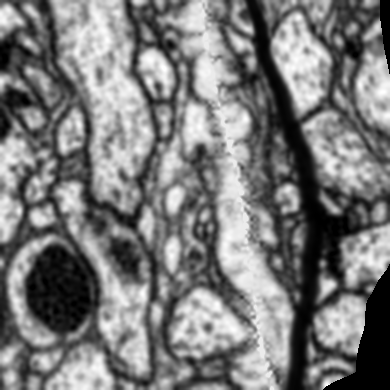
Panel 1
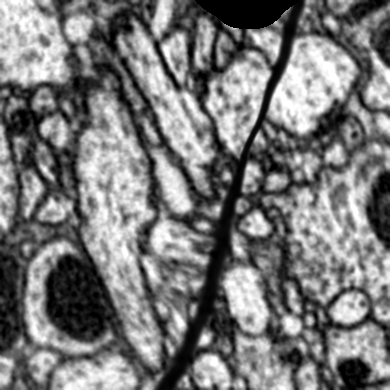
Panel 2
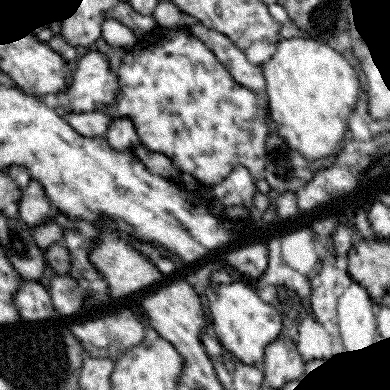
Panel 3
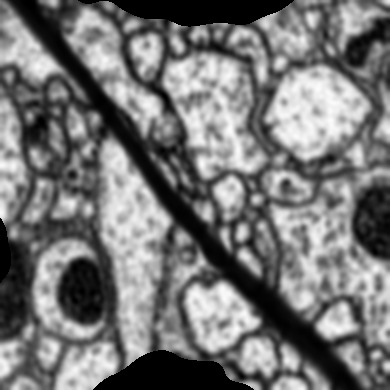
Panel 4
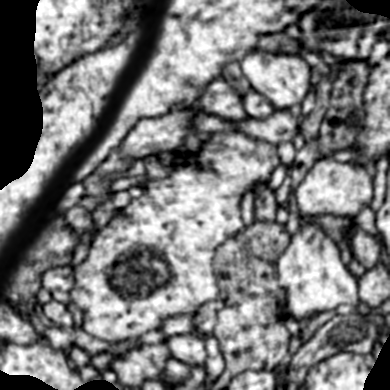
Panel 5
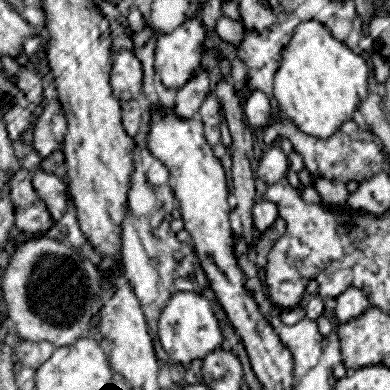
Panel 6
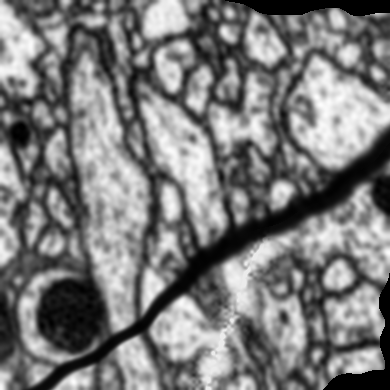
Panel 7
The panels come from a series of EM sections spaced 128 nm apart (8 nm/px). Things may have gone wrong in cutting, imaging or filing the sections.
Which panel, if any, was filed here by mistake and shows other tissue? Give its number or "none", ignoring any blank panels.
5

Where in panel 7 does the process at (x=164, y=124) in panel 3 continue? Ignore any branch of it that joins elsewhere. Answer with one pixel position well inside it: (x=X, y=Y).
(x=231, y=126)

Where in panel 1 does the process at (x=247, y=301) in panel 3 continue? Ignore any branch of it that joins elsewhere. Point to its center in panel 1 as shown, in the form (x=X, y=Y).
(x=203, y=328)

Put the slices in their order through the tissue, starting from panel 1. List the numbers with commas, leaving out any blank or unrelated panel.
1, 6, 7, 2, 4, 3

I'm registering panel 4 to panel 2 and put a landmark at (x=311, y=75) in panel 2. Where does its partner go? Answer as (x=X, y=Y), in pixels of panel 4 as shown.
(x=317, y=99)

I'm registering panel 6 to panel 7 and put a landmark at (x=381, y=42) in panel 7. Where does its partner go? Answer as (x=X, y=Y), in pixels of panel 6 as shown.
(x=368, y=14)

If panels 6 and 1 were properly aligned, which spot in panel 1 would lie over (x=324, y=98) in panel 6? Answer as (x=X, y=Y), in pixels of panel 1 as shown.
(x=300, y=98)

